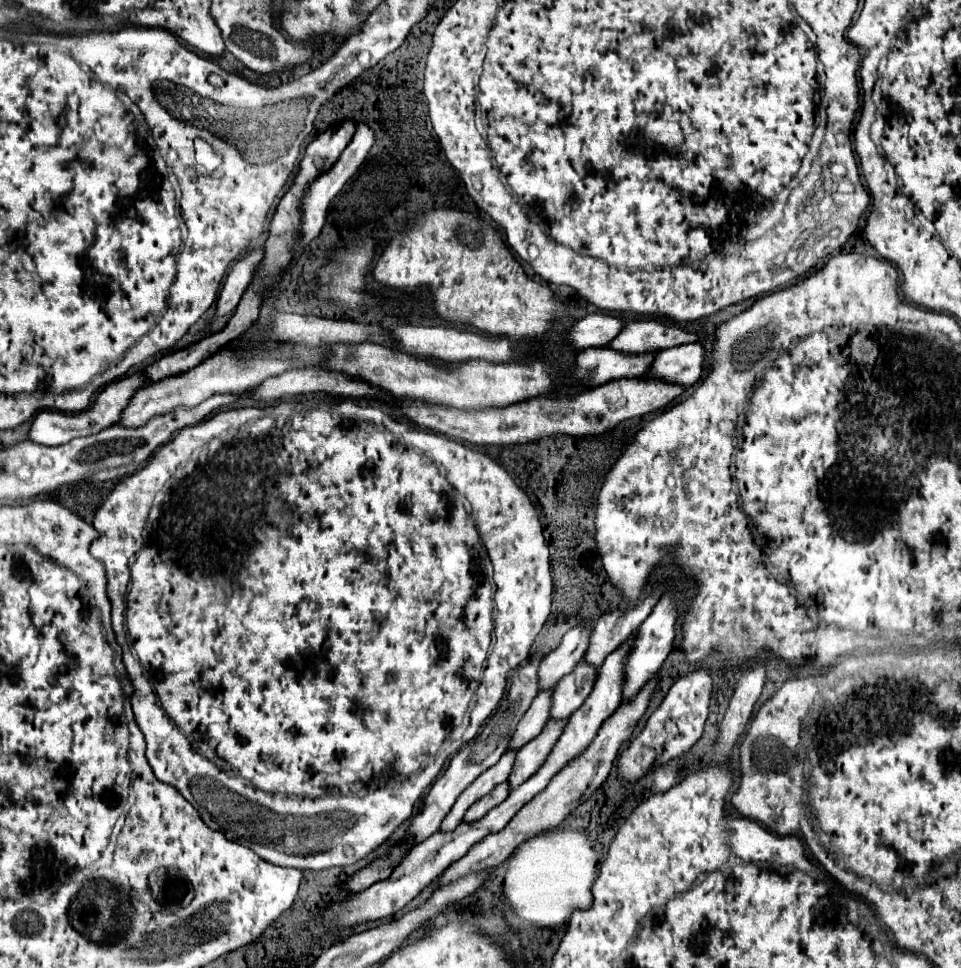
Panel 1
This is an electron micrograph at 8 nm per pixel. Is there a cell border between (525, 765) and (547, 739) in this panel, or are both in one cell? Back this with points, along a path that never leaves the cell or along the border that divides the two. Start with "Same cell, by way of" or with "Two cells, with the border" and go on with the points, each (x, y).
Same cell, by way of (541, 755)

